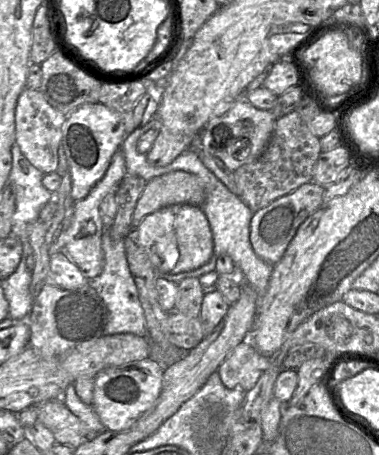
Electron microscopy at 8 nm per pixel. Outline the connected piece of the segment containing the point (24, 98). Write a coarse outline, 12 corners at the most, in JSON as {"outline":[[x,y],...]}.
{"outline":[[26,87],[15,143],[44,174],[57,171],[66,117]]}

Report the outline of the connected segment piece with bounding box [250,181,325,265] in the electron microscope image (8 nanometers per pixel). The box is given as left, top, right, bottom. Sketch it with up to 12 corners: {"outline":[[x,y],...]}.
{"outline":[[311,181],[256,211],[250,242],[279,262],[299,226],[322,205]]}

